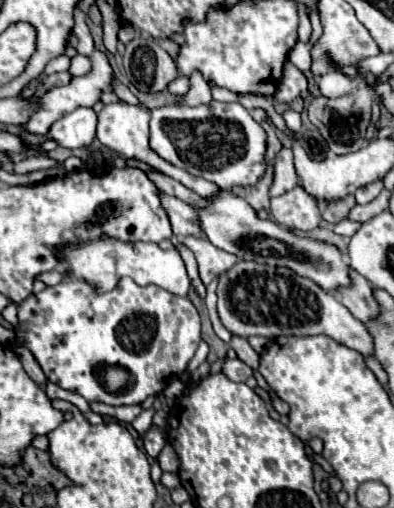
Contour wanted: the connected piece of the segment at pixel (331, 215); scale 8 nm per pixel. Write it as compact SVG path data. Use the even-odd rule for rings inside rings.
M349 195L349 197L343 197L343 199L337 199L337 201L323 201L321 205L321 215L327 223L337 223L341 219L347 217L347 213L355 207L355 197Z

